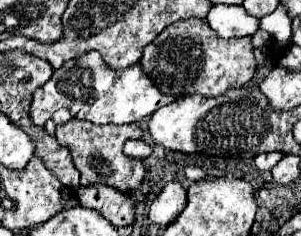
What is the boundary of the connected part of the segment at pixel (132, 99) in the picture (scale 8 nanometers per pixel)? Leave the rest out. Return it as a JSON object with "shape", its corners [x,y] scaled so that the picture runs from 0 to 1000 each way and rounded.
{"shape":[[[299,212],[266,246],[213,263],[193,297],[179,297],[173,331],[146,356],[146,373],[113,381],[100,492],[126,542],[146,542],[193,458],[233,458],[246,500],[292,508],[312,525],[439,525],[505,483],[532,449],[565,441],[571,424],[571,407],[538,398],[505,356],[505,339],[465,297],[458,271],[379,297],[339,254],[332,220]]]}

